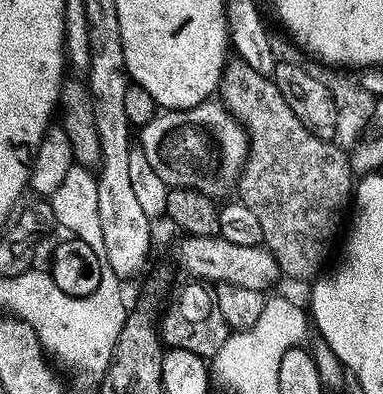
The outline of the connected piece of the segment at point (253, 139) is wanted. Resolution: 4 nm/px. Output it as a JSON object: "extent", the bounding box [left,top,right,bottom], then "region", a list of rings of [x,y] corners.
{"extent":[217,57,353,280],"region":[[[238,57],[224,67],[217,99],[247,134],[247,160],[239,174],[238,202],[244,203],[257,217],[263,234],[262,246],[273,253],[280,272],[286,278],[288,275],[291,279],[314,280],[324,270],[323,262],[331,251],[331,238],[338,233],[343,210],[353,199],[353,172],[348,152],[342,151],[332,140],[309,133],[301,121],[297,121],[293,109],[289,109],[285,97],[281,97],[274,78],[262,76]]]}

